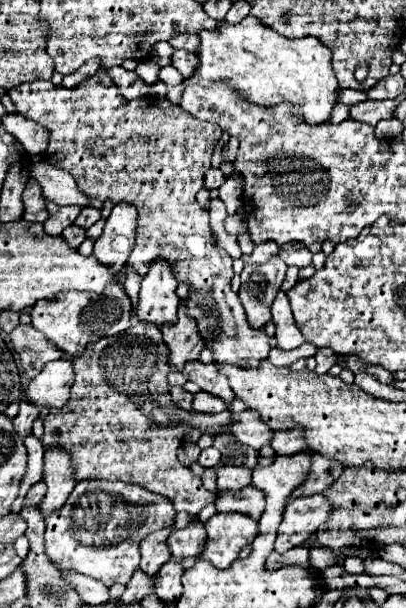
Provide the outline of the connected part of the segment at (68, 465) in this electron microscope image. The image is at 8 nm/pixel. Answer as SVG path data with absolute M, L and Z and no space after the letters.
M53 445L45 451L45 477L43 481L47 483L47 495L41 501L43 505L43 515L47 517L55 509L59 509L71 487L75 487L75 465L67 451L59 449L59 445Z

